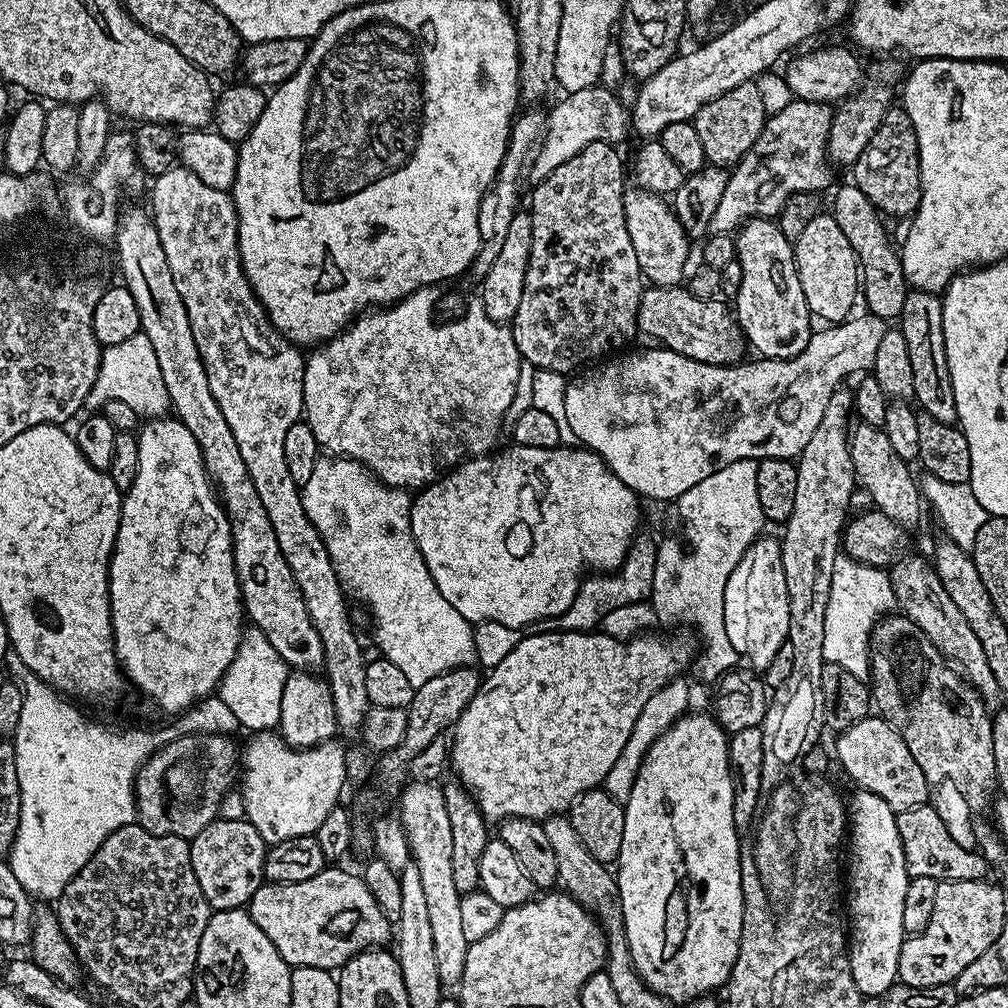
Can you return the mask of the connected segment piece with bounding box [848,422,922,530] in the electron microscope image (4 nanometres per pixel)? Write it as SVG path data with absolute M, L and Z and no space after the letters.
M856 422L851 425L848 433L848 449L850 450L850 458L852 465L856 471L856 479L861 489L868 491L868 496L873 500L875 507L882 514L886 514L886 518L890 518L894 522L898 522L902 527L915 530L920 524L920 504L922 508L922 493L917 477L912 477L909 461L898 458L897 452L894 450L893 444L887 440L883 427L863 424Z

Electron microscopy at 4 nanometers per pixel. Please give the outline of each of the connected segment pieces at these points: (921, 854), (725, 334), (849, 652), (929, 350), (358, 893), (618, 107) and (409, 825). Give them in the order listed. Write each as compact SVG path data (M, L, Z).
M931 803L919 804L917 808L898 812L896 820L909 877L929 876L938 882L985 879L986 865L983 856L979 851L966 846L958 846L958 842L950 838L950 830L946 830L946 822L938 818Z
M648 286L640 293L640 305L636 315L636 326L645 332L657 345L694 358L707 364L739 364L745 359L746 341L744 331L736 322L735 315L723 304L723 299L703 300L694 298L687 287L659 288Z
M841 555L834 562L834 582L830 582L830 602L826 602L826 630L822 637L822 654L830 664L850 670L859 680L870 676L868 653L872 629L877 620L889 615L897 607L891 575L883 567L860 564Z
M909 291L898 317L898 327L906 338L906 347L910 350L910 366L914 370L914 400L919 411L930 414L930 418L938 418L938 422L956 424L954 386L950 382L942 330L943 305L943 299L937 293Z
M325 866L314 878L306 878L306 882L290 882L289 884L260 885L260 889L246 905L248 911L258 922L262 934L274 942L274 950L282 954L282 958L292 968L327 968L339 970L351 956L367 952L373 946L387 945L390 940L390 922L386 914L382 914L382 906L374 902L374 894L370 894L370 886L366 886L363 875L343 872L340 866Z
M599 84L586 90L569 92L562 96L563 99L551 112L549 110L545 119L543 142L528 168L531 183L540 183L590 142L606 142L614 146L623 138L628 130L627 109L618 96L616 98L604 87Z
M412 780L403 785L400 796L400 825L404 827L404 834L408 839L408 851L411 863L418 866L418 875L422 881L422 890L426 897L426 907L430 917L430 931L434 937L434 959L438 965L438 978L441 985L459 985L462 978L462 970L466 967L466 950L468 943L464 937L461 921L460 902L461 892L454 886L452 864L450 863L450 853L452 852L452 833L450 831L450 817L446 815L446 798L444 789L439 783L431 780Z

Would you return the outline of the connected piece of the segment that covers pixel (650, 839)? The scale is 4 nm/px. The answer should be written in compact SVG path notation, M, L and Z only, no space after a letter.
M685 714L672 723L652 745L648 747L648 753L644 756L642 766L634 778L634 786L630 790L630 798L624 804L624 817L626 827L622 830L622 850L614 865L616 885L620 891L620 905L624 915L624 929L626 930L626 942L630 948L632 961L644 983L653 988L660 996L671 1000L673 1005L684 1006L689 1000L698 999L699 996L707 996L715 993L715 988L723 989L728 983L728 974L736 961L736 945L738 937L742 934L742 922L744 921L744 899L742 898L742 886L738 879L738 833L734 826L734 794L736 786L730 775L728 763L729 733L716 721L711 714L705 716L692 716Z

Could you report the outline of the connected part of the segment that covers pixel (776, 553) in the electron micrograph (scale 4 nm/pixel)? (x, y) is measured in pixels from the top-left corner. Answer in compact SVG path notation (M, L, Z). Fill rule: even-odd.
M756 539L742 554L738 566L730 570L724 599L726 638L730 638L737 657L752 670L770 666L774 654L788 643L790 630L790 593L786 590L786 573L782 571L780 541L764 539Z

